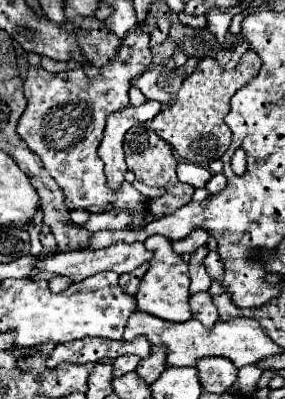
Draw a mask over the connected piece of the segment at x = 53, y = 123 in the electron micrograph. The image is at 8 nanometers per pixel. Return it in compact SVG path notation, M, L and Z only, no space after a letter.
M139 23L121 41L113 59L107 65L95 67L85 63L73 71L47 73L41 67L29 67L25 79L25 99L27 107L19 119L17 133L27 143L27 147L37 153L65 193L65 205L69 209L105 209L113 205L115 209L147 209L149 199L143 197L131 183L117 191L107 187L103 173L103 161L97 155L97 147L103 139L105 119L109 113L129 105L131 79L145 73L151 65L149 49L149 29Z

